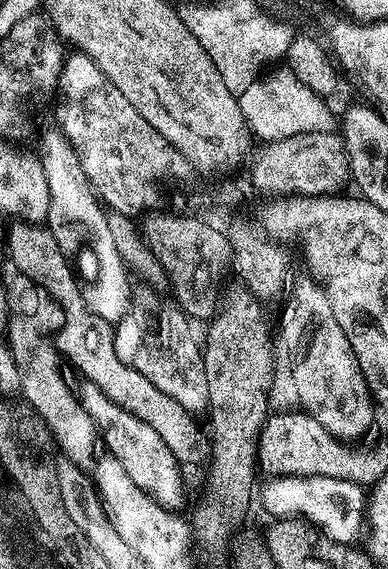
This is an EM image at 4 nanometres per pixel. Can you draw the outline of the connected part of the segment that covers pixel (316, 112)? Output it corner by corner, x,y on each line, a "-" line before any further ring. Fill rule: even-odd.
280,66
276,69
278,70
267,73
268,78
267,76
260,78
238,96
240,109
253,133
271,142
321,129
325,125
323,122
326,118
323,97
302,83
292,68

